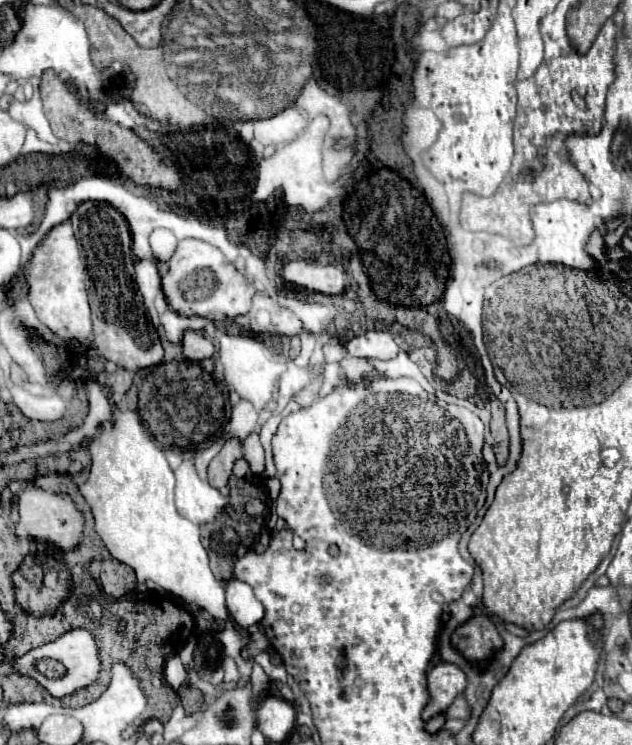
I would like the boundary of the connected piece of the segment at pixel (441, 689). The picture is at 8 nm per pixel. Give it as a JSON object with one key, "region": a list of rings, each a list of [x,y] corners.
{"region":[[[440,662],[428,672],[426,688],[428,688],[430,700],[422,712],[424,722],[428,722],[436,714],[442,714],[454,702],[454,698],[464,692],[466,676],[458,666]]]}

